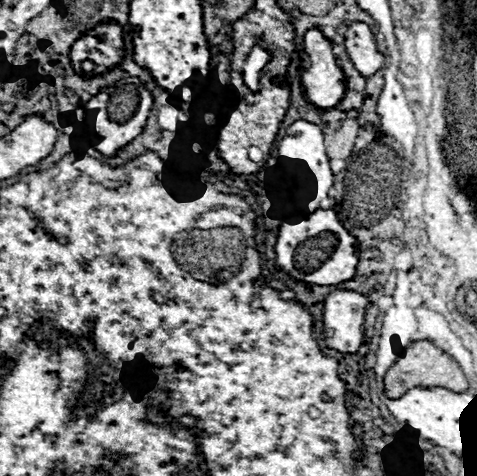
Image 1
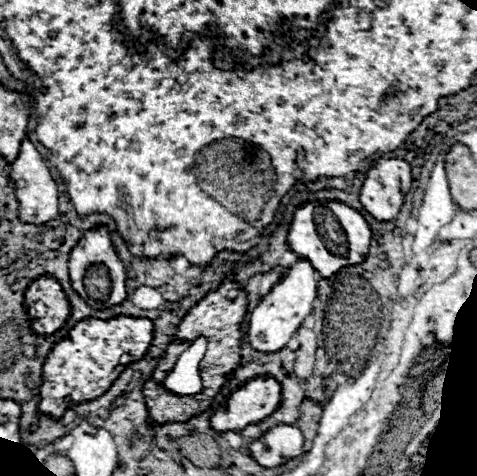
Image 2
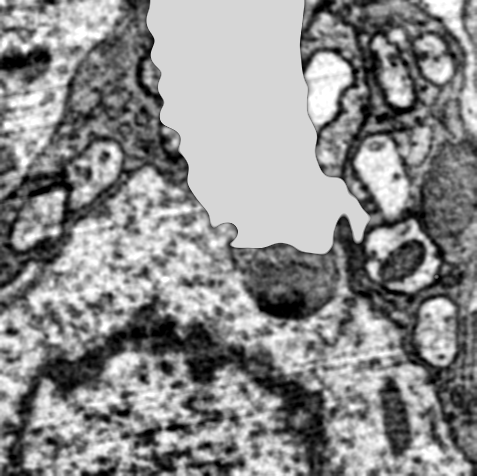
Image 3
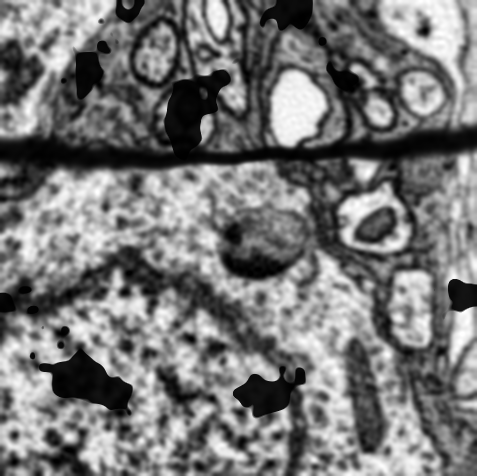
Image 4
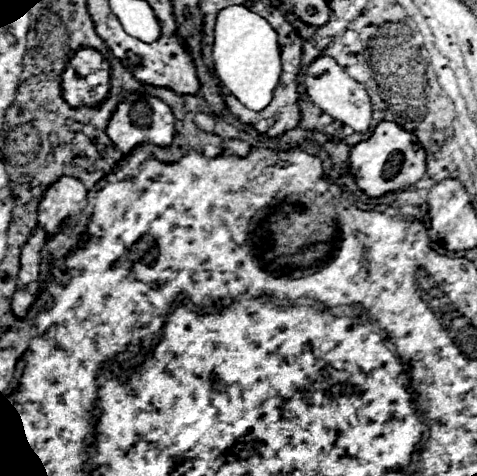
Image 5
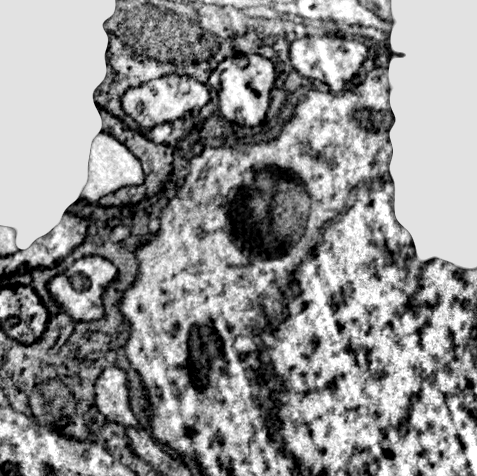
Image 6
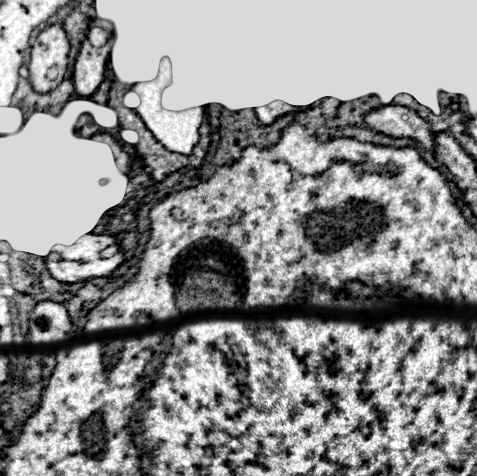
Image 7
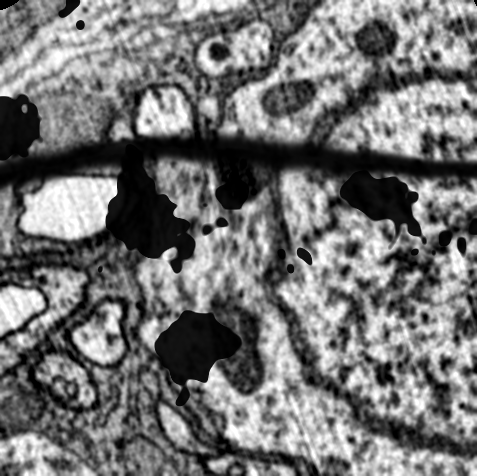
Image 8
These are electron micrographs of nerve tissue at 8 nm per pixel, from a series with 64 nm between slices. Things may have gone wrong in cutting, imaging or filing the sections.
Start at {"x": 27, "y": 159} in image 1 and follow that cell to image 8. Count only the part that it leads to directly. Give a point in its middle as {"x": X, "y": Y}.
{"x": 176, "y": 428}

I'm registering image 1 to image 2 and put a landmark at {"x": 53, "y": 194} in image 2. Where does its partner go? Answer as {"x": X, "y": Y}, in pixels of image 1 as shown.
{"x": 43, "y": 143}

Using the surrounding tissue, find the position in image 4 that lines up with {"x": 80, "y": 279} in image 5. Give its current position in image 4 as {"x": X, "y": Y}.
{"x": 61, "y": 173}

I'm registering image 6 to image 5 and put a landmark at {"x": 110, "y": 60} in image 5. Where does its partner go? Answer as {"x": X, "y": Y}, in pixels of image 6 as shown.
{"x": 24, "y": 285}

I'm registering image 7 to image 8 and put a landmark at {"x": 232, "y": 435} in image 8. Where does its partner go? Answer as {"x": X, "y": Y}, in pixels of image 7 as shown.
{"x": 422, "y": 163}

